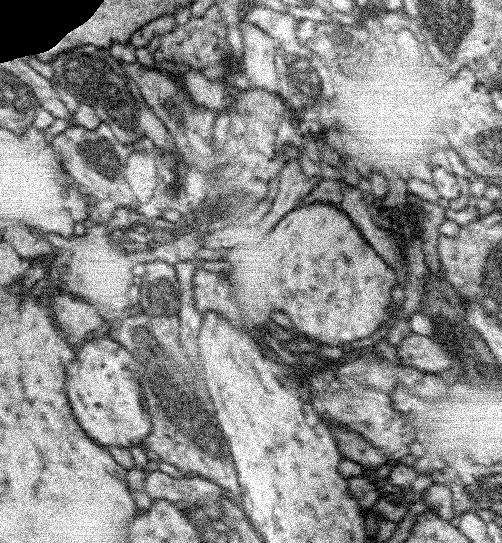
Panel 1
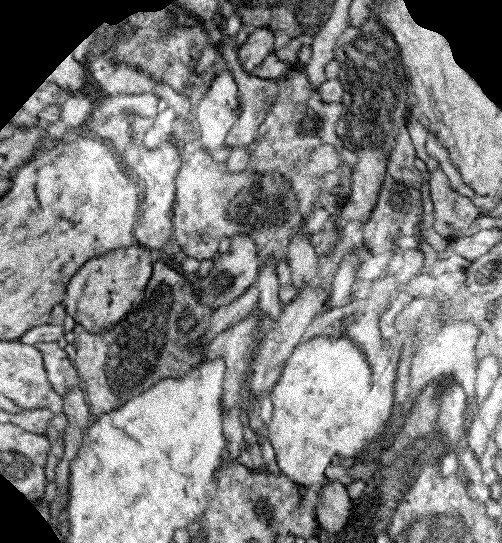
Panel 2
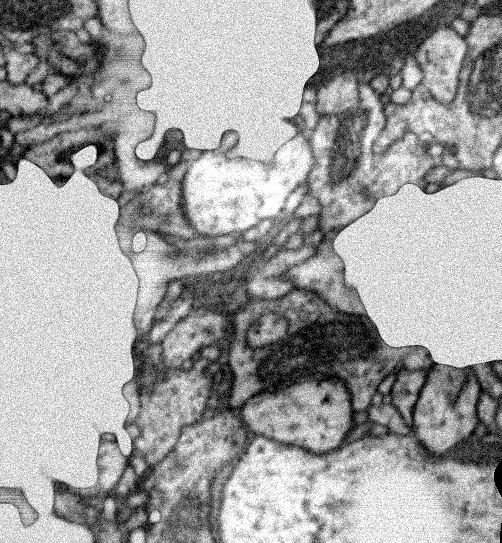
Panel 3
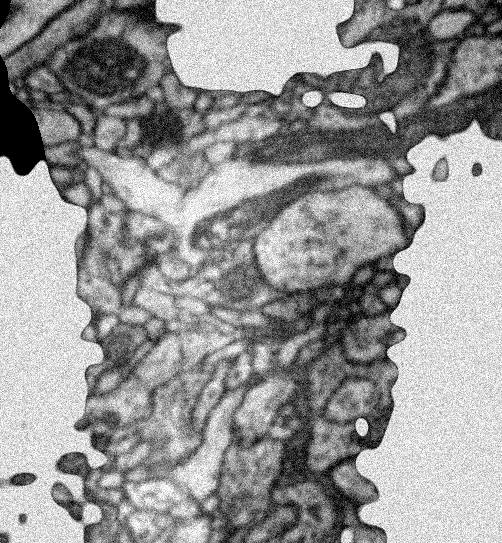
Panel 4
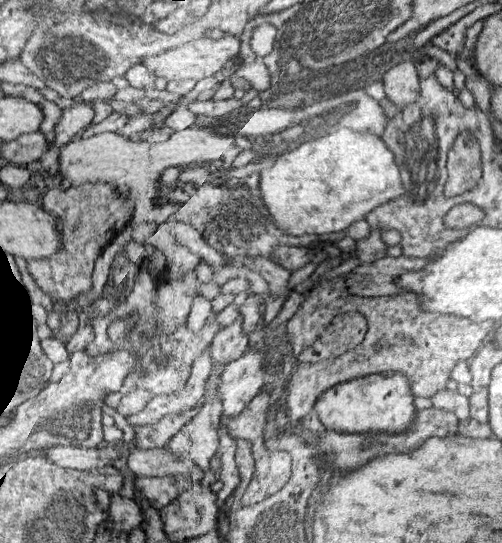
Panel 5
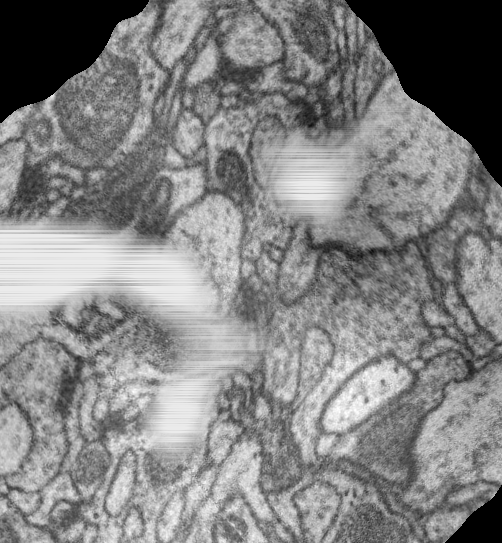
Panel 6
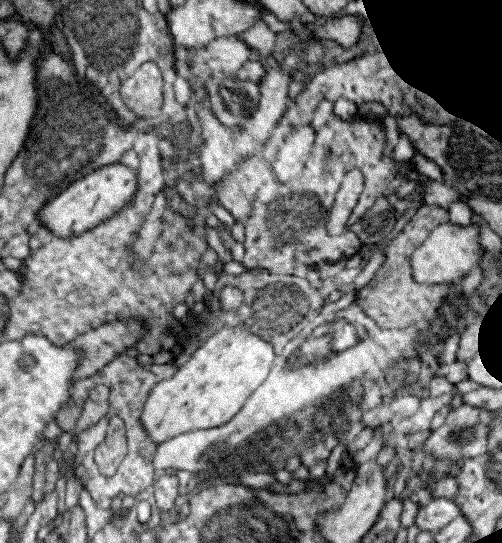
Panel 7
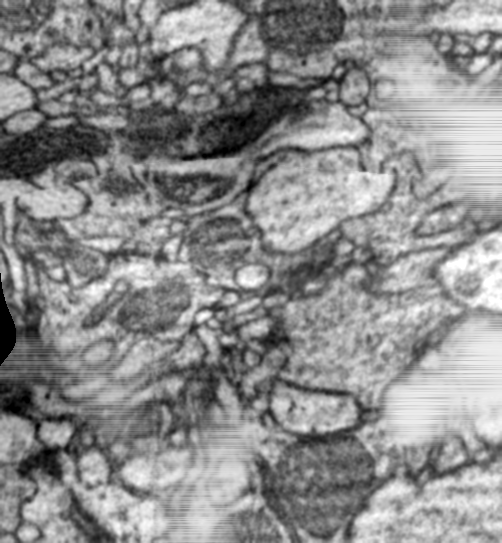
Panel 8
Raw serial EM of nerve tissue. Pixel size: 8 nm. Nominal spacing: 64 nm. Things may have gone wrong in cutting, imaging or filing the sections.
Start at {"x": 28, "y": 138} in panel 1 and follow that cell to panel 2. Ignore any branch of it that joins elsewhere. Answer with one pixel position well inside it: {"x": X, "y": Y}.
{"x": 289, "y": 51}

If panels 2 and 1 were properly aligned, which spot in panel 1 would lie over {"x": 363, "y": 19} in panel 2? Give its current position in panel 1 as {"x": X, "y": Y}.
{"x": 42, "y": 61}

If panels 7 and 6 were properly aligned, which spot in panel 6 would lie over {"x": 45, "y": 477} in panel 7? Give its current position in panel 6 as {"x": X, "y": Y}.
{"x": 342, "y": 101}

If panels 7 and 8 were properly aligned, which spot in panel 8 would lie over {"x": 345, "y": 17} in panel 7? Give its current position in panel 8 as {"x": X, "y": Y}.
{"x": 5, "y": 453}

